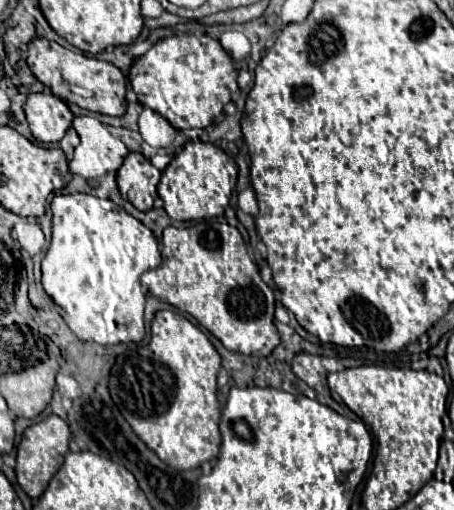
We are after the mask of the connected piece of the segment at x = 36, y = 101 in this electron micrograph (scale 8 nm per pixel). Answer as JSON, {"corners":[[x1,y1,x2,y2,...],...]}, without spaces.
{"corners":[[30,93,24,111,34,139,42,143,58,143,74,119,70,107,52,93]]}

